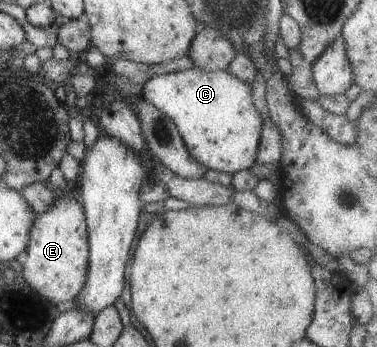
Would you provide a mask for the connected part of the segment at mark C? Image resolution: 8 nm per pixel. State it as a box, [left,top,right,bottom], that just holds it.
[139,67,264,174]

